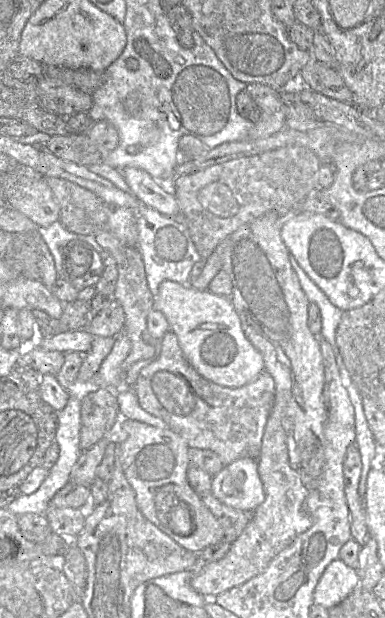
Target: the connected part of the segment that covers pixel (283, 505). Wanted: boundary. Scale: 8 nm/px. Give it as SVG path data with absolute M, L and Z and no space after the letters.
M269 211L267 213L265 213L263 216L243 225L242 227L240 227L239 229L237 229L235 232L233 232L232 234L230 234L229 236L227 236L216 248L217 248L217 252L218 254L221 256L222 259L222 270L224 270L230 277L231 282L232 282L232 286L233 286L233 291L232 291L232 295L230 297L230 300L237 312L237 314L239 315L240 321L241 321L241 325L243 328L243 331L246 335L246 337L248 338L248 340L252 343L252 345L259 351L259 353L261 354L263 361L264 361L264 371L266 371L274 380L274 384L275 384L275 398L274 398L274 403L273 403L273 407L271 409L271 412L269 414L265 429L264 429L264 434L262 437L262 445L261 445L261 450L260 450L260 454L257 458L257 467L258 467L258 474L260 476L260 480L263 484L263 488L265 491L265 500L263 501L262 504L260 504L252 513L252 518L250 520L250 522L248 523L248 525L245 527L245 529L243 530L243 532L240 534L240 536L231 543L230 549L228 551L228 553L220 560L217 561L213 561L213 562L209 562L209 563L200 563L200 565L198 565L198 567L196 567L195 569L189 569L189 570L194 570L194 574L193 577L191 579L191 586L192 588L200 593L201 595L206 597L206 602L208 598L213 598L216 597L217 595L233 588L236 586L239 586L245 582L247 582L248 580L250 580L251 578L259 575L261 572L263 572L265 570L265 568L268 566L268 564L271 562L271 560L278 554L280 553L284 548L286 548L289 544L291 544L294 539L304 533L305 531L307 531L311 526L312 526L312 520L310 518L310 516L304 512L303 510L303 502L306 499L307 495L309 494L310 490L312 489L315 481L318 479L318 477L320 476L322 469L323 469L323 465L324 465L324 436L323 436L323 430L324 430L324 424L327 418L327 411L326 411L326 407L324 404L324 398L323 398L323 388L324 388L324 361L323 361L323 357L321 354L321 350L320 350L320 345L319 345L319 338L316 337L315 335L312 334L312 332L309 330L308 328L308 305L309 305L309 301L300 285L299 282L299 278L295 272L295 270L293 269L289 257L288 257L288 253L289 250L287 248L287 246L285 245L285 243L282 240L281 237L281 228L283 223L288 220L291 216L293 216L295 212L286 212L286 213L281 213L280 211Z

